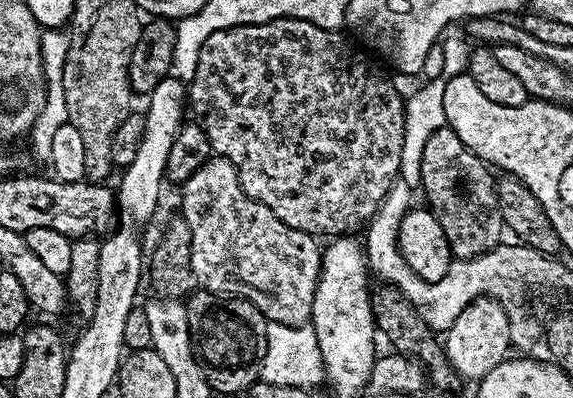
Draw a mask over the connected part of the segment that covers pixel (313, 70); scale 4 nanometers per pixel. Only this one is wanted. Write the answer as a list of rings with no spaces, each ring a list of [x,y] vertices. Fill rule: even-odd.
[[[292,17],[213,31],[213,35],[205,39],[201,47],[201,55],[197,55],[197,71],[195,78],[189,83],[189,101],[190,104],[191,101],[195,104],[194,116],[201,122],[212,150],[218,156],[226,157],[229,163],[233,163],[245,195],[265,203],[265,207],[269,207],[269,211],[273,211],[273,215],[277,215],[281,223],[312,235],[320,235],[319,233],[347,235],[355,231],[351,229],[357,228],[358,225],[366,226],[379,204],[385,199],[389,187],[399,176],[401,167],[404,98],[402,96],[399,98],[394,83],[387,78],[388,70],[378,60],[370,61],[362,53],[364,52],[362,48],[354,49],[342,37],[343,35],[340,30],[322,29],[313,23]]]

